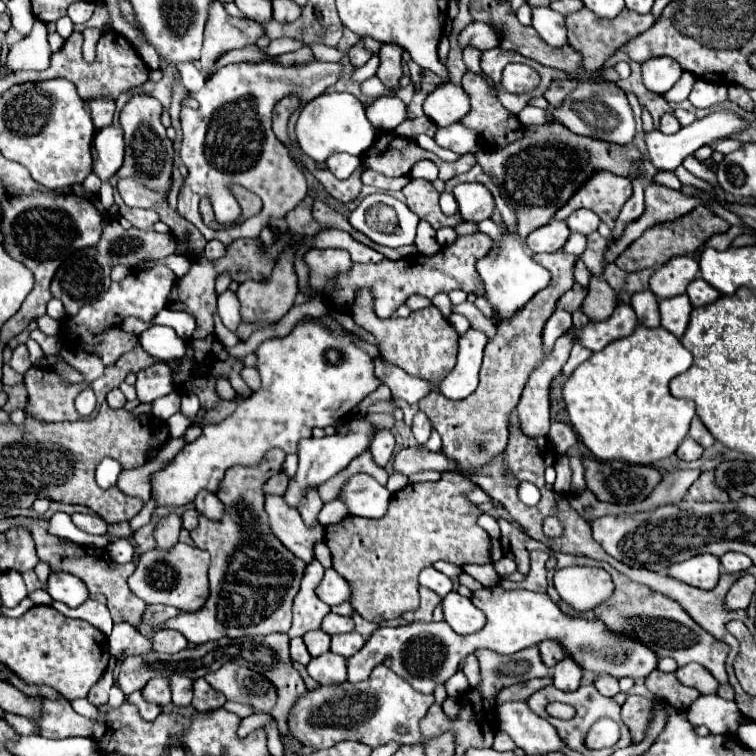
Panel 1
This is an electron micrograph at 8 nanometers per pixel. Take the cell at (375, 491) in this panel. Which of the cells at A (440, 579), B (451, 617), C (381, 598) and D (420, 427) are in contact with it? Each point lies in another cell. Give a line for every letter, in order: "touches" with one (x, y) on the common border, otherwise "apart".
A: apart
B: apart
C: touches (374, 518)
D: apart

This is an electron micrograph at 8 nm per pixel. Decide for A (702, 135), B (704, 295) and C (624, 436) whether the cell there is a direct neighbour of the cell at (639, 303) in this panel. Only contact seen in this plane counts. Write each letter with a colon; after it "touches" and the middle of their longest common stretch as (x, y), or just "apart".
A: apart
B: apart
C: touches (648, 327)

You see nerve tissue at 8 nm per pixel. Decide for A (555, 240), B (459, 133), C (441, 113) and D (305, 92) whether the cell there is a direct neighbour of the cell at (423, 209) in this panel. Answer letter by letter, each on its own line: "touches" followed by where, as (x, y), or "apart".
A: apart
B: apart
C: apart
D: apart

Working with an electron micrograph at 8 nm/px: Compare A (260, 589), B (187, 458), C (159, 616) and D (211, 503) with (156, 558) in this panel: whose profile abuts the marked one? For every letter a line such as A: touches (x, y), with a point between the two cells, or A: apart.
A: touches (207, 578)
B: apart
C: touches (165, 604)
D: apart

